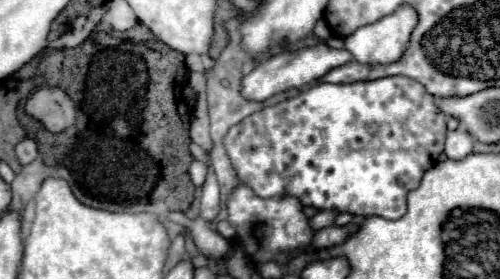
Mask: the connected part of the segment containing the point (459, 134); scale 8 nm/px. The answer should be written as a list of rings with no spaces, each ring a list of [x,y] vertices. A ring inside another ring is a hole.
[[[462,126],[456,128],[456,130],[450,130],[448,132],[448,138],[446,138],[446,156],[452,158],[452,160],[460,160],[464,156],[468,156],[472,152],[472,144],[474,144],[474,138],[470,138],[468,130],[464,130]]]

